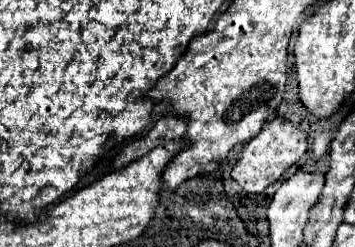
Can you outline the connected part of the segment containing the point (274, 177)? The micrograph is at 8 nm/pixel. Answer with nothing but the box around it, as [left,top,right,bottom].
[231,118,307,194]

